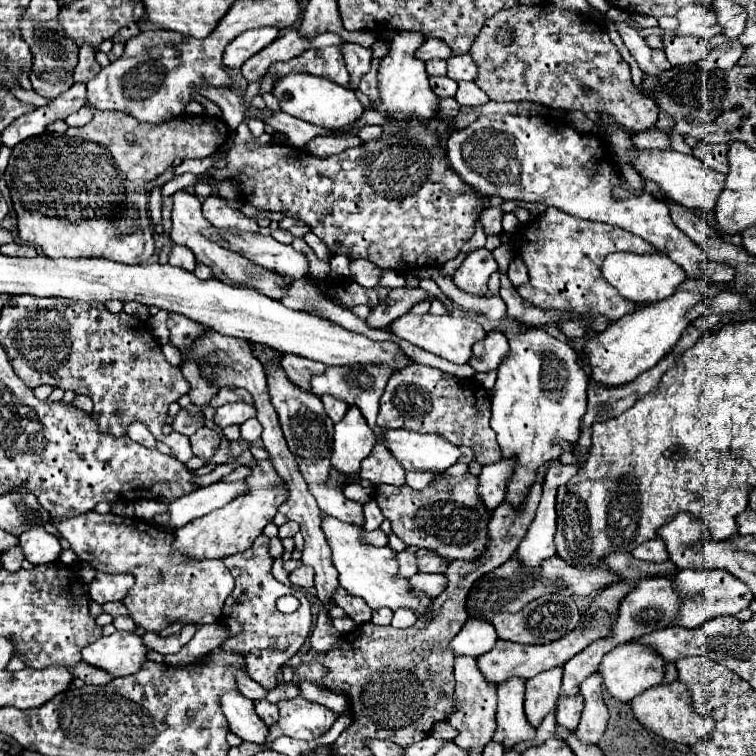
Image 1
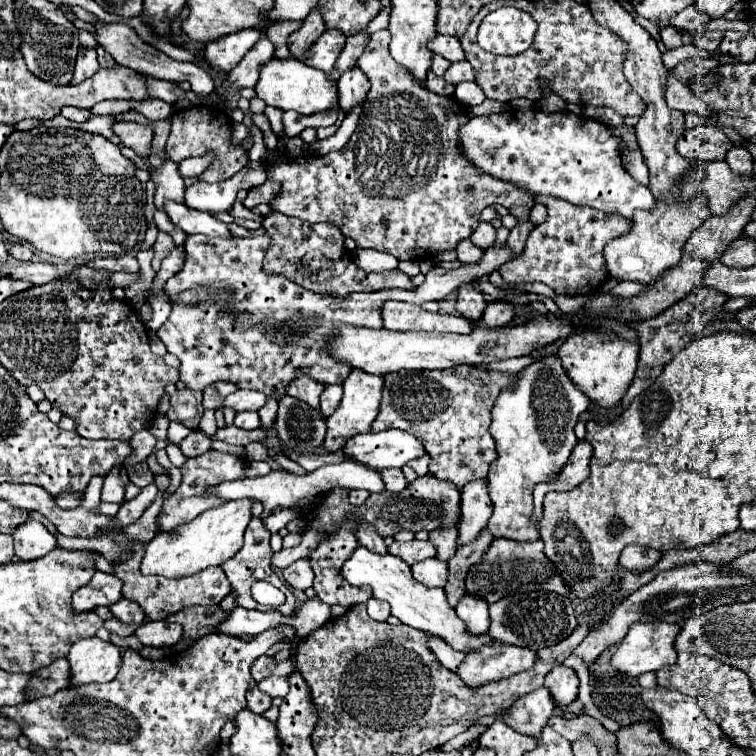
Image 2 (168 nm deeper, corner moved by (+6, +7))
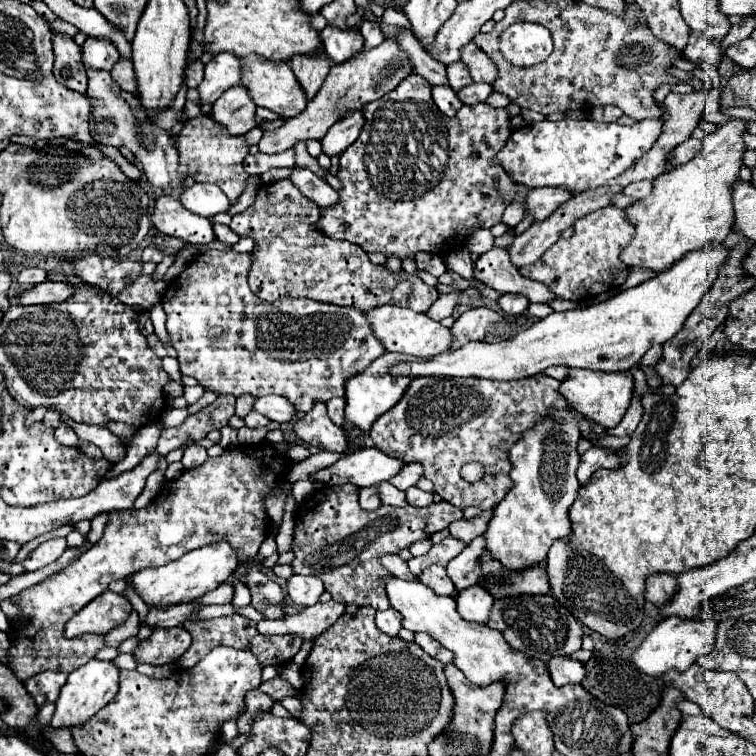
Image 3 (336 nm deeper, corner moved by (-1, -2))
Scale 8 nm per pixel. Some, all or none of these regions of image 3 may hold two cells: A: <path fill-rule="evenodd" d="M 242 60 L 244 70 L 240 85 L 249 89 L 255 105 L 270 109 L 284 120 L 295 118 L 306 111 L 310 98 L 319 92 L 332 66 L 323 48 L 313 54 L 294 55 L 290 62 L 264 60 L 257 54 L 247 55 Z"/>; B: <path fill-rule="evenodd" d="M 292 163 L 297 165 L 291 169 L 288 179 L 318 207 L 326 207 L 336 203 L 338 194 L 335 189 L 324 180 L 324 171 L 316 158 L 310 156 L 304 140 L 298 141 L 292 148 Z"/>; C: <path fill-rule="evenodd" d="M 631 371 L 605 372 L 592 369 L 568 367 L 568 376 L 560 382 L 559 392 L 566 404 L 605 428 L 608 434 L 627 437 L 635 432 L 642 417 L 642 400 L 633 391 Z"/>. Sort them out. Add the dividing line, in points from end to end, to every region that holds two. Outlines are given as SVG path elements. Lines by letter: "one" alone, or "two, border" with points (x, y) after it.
A: two, border (290, 62), (294, 76), (310, 97)
B: two, border (297, 167), (308, 168), (323, 180)
C: two, border (634, 394), (621, 420), (607, 430)

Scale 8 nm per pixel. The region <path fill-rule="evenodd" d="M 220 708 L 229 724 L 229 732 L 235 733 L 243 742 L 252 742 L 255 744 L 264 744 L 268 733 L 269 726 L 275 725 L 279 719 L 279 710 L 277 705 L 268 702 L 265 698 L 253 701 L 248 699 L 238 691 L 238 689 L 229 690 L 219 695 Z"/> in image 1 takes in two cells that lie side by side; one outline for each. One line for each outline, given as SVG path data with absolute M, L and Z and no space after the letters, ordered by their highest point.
M236 688L221 693L219 703L228 720L229 732L235 733L243 742L265 743L269 726L258 718L253 699L248 699Z
M265 698L254 701L254 706L258 718L267 726L275 725L279 719L277 705L268 702Z

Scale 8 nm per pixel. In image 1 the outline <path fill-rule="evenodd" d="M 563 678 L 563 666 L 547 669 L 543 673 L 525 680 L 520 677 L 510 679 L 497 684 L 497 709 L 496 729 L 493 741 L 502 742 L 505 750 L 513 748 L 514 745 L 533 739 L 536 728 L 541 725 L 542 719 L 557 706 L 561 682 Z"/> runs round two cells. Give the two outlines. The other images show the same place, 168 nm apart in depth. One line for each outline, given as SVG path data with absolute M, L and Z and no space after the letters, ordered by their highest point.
M557 666L526 680L524 709L534 728L557 706L562 678L563 666Z
M510 677L497 684L497 727L493 741L502 742L505 750L533 739L536 733L525 715L525 684L526 680L520 677Z

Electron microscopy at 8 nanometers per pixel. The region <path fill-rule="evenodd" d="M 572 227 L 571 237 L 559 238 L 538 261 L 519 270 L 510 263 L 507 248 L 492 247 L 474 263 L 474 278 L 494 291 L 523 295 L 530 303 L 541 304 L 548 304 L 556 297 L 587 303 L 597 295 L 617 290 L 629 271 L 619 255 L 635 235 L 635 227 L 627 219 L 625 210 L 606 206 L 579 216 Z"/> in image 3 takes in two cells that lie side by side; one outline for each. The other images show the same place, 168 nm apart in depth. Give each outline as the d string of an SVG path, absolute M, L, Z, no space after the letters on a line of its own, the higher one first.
M611 206L579 216L572 227L571 237L559 238L538 261L520 267L519 273L546 285L556 297L587 303L597 295L617 290L627 278L629 268L620 261L619 255L635 235L635 227L625 210Z
M492 247L479 255L474 263L474 278L500 293L512 293L527 297L530 303L546 303L556 298L542 283L527 279L510 263L508 249Z

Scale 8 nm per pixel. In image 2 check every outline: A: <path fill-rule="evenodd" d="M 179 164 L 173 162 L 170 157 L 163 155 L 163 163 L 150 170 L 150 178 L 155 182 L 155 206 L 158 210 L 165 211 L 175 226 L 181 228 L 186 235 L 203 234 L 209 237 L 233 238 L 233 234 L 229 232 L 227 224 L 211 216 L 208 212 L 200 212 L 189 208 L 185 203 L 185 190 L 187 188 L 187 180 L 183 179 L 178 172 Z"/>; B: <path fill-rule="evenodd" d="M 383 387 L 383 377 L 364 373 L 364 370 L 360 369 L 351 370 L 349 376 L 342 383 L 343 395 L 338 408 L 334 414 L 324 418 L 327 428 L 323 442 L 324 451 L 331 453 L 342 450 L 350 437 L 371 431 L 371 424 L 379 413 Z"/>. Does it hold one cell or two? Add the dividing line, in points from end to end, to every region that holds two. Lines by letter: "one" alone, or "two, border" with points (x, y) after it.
A: two, border (184, 203), (166, 200), (163, 203), (164, 210)
B: one

